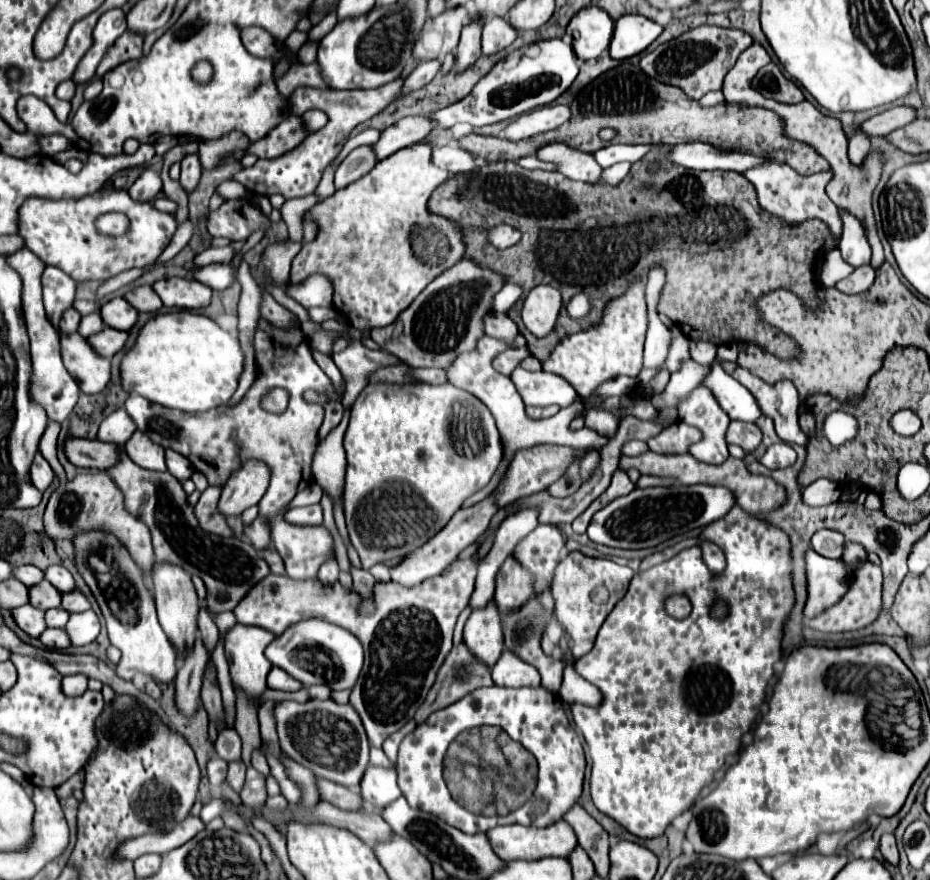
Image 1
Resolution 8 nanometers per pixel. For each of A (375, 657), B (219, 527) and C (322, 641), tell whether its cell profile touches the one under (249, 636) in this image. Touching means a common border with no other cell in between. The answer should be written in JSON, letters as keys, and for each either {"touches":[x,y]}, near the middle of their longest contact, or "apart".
{"A":{"touches":[257,626]},"B":"apart","C":{"touches":[264,652]}}

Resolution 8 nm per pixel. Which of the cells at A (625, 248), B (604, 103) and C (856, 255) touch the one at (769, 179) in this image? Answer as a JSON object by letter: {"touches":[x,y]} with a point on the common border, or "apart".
{"A":{"touches":[780,219]},"B":{"touches":[794,169]},"C":{"touches":[841,221]}}

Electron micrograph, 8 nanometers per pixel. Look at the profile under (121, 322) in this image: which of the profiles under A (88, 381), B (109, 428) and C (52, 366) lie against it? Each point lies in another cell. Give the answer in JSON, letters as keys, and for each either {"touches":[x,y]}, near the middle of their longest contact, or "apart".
{"A":"apart","B":"apart","C":"apart"}

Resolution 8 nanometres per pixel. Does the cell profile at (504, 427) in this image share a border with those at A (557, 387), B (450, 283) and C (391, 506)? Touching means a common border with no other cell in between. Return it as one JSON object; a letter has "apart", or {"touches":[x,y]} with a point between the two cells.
{"A":{"touches":[517,390]},"B":{"touches":[465,352]},"C":{"touches":[497,431]}}

